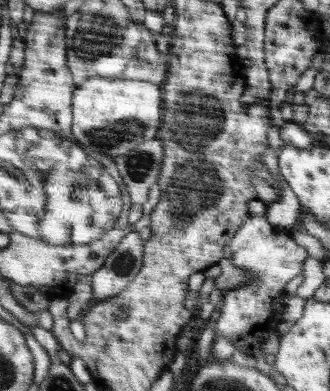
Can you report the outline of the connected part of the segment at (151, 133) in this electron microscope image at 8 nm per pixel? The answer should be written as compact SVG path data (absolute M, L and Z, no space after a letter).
M94 78L86 80L86 84L80 84L78 96L74 96L74 138L82 146L92 146L100 154L106 157L118 158L130 153L146 141L152 140L160 128L160 116L162 116L162 102L164 96L156 84L140 82L140 80L120 80L110 78Z

